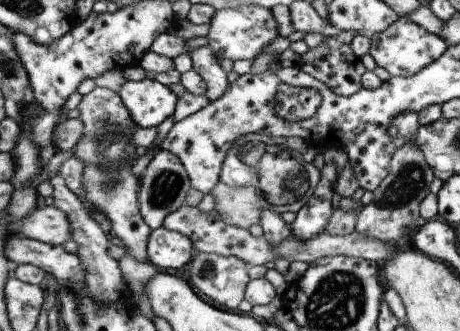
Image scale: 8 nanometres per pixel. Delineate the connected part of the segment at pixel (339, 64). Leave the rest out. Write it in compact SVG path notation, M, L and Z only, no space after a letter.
M343 31L334 37L328 37L321 45L309 49L302 55L300 69L321 81L334 95L348 97L354 95L362 89L362 76L367 69L354 56L351 43L357 33L353 31Z

